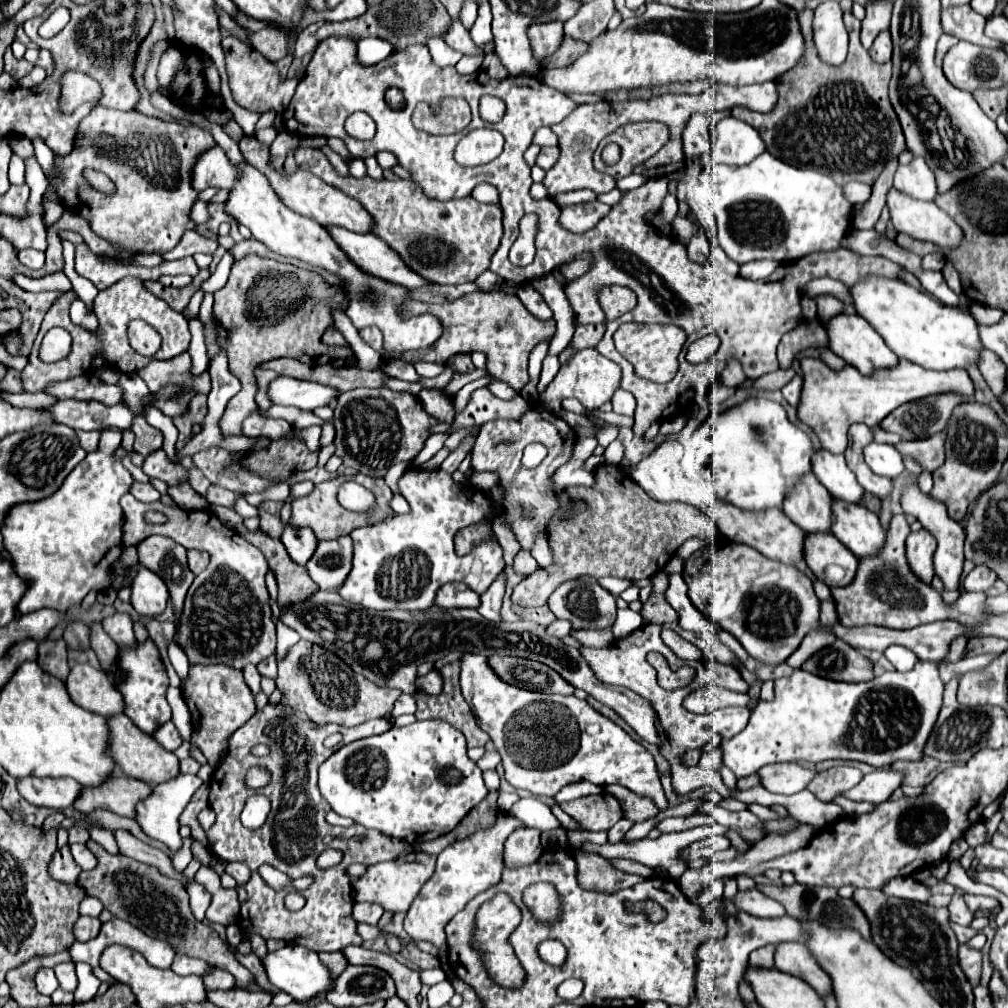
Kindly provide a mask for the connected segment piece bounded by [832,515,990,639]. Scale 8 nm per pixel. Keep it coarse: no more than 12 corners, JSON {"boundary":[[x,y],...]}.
{"boundary":[[892,517],[880,559],[832,589],[844,627],[912,629],[954,619],[974,639],[986,593],[946,605],[904,559],[910,527]]}

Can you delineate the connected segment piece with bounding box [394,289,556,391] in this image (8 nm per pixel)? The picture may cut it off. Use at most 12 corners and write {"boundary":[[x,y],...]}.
{"boundary":[[500,289],[444,305],[412,301],[444,323],[428,351],[394,355],[446,363],[484,351],[488,371],[520,391],[528,357],[556,333]]}

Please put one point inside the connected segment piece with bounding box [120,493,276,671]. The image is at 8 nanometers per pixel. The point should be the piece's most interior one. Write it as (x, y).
(226, 618)

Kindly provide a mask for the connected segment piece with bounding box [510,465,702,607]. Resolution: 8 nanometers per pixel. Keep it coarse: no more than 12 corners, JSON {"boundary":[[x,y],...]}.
{"boundary":[[620,465],[568,487],[588,511],[556,517],[556,565],[514,587],[544,605],[578,575],[652,577],[686,539],[692,505],[652,501]]}

